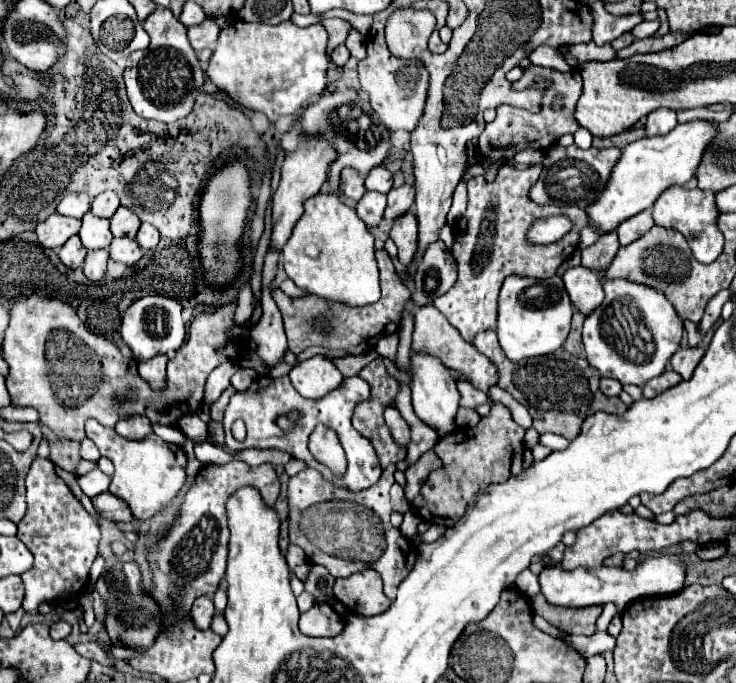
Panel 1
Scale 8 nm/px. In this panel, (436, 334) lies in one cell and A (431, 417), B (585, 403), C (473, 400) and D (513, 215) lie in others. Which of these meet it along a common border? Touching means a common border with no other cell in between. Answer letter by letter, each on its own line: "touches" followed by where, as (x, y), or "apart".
A: touches (439, 360)
B: touches (488, 359)
C: touches (473, 387)
D: touches (451, 323)

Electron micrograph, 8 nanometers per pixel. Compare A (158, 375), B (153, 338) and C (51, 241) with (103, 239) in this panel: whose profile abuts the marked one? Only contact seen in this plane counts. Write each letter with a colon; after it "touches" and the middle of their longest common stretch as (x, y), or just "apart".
A: apart
B: apart
C: touches (80, 226)

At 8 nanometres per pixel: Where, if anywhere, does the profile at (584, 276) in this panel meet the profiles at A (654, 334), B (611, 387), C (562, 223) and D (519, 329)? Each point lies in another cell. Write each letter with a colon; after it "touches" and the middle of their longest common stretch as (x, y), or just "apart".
A: touches (603, 294)
B: apart
C: apart
D: touches (568, 294)

